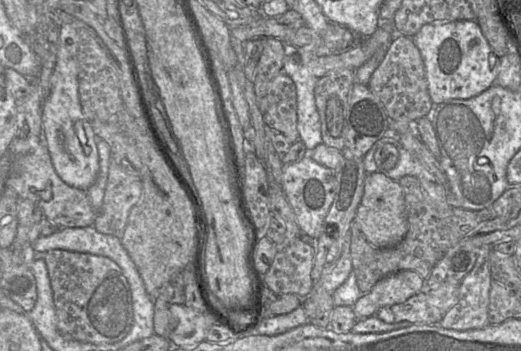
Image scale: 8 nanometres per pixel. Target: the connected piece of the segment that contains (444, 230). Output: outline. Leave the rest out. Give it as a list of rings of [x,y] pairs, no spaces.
[[[406,175],[398,180],[402,187],[408,230],[404,239],[390,248],[372,246],[360,231],[358,224],[350,223],[350,258],[357,285],[362,294],[367,294],[382,278],[399,271],[410,270],[418,273],[423,279],[428,278],[436,263],[448,250],[480,223],[496,217],[492,207],[482,210],[468,210],[453,207],[448,202],[434,202],[425,193],[419,179]]]

